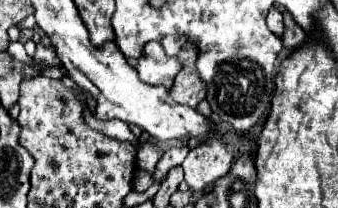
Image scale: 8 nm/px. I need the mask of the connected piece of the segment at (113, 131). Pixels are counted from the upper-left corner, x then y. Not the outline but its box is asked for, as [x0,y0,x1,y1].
[83,104,139,148]

